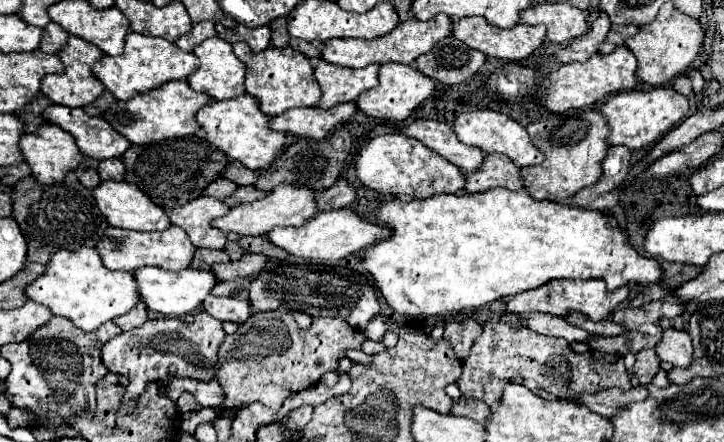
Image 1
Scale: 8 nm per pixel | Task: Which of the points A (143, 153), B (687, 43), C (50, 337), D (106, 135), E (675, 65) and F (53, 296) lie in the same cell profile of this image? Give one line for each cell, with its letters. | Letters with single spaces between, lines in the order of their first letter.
A
B E
C
D
F

